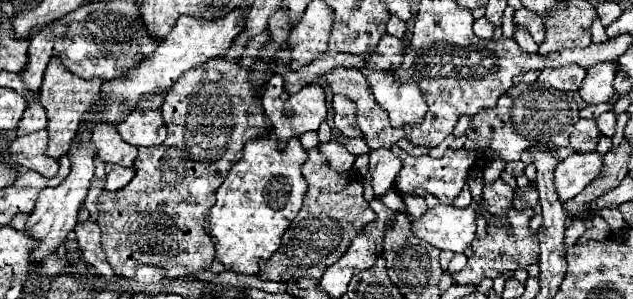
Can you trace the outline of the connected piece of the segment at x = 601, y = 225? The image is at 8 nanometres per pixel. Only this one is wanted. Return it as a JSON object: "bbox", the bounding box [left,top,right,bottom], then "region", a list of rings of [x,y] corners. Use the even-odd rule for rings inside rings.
{"bbox":[577,217,611,245],"region":[[[595,217],[593,219],[593,227],[587,229],[577,243],[581,243],[581,245],[587,243],[589,241],[589,235],[595,235],[593,239],[609,239],[611,237],[611,229],[609,229],[609,225],[605,225],[605,221],[601,217]]]}

